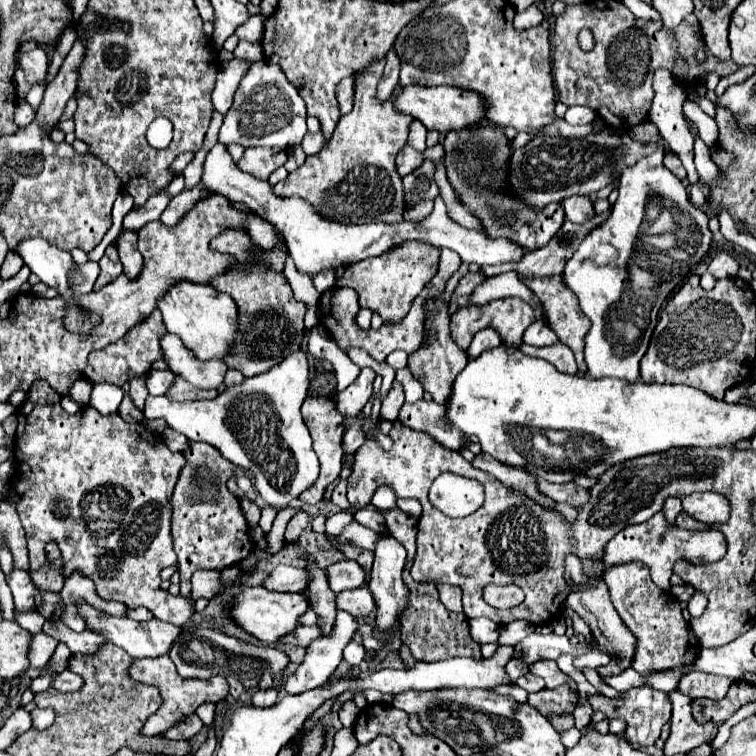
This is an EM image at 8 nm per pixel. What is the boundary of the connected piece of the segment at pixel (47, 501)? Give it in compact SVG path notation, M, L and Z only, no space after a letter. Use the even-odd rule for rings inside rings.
M35 381L29 389L29 399L15 413L19 421L15 433L17 479L11 481L7 499L17 505L23 529L27 533L31 569L39 569L45 563L45 554L50 561L39 571L29 570L31 582L41 591L59 593L65 583L63 573L59 570L63 569L65 561L67 573L79 569L87 577L93 575L96 592L101 599L119 601L127 607L143 605L157 619L181 627L193 615L198 598L210 600L229 588L223 585L219 571L202 569L197 570L192 576L191 598L180 594L173 596L160 588L161 569L177 563L177 555L171 547L169 535L169 497L173 493L173 485L179 477L179 471L185 465L183 455L169 451L161 437L149 433L143 423L127 423L117 413L101 415L93 407L83 407L79 413L67 415L61 409L59 401L61 395L53 391L47 381ZM87 533L97 533L99 537L95 541L89 541Z

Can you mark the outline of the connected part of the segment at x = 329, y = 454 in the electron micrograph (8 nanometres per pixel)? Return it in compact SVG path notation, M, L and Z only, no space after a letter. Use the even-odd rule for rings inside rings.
M307 397L305 403L303 403L303 419L305 419L305 425L309 427L309 433L313 437L313 449L315 453L319 455L319 463L321 463L321 473L315 481L313 487L305 489L299 499L303 503L309 503L309 505L315 505L322 499L324 499L325 487L329 483L333 483L339 473L341 473L341 459L343 459L343 451L341 451L341 439L343 439L343 421L345 417L341 417L341 413L337 413L337 407L333 405L333 399L325 399L325 397Z

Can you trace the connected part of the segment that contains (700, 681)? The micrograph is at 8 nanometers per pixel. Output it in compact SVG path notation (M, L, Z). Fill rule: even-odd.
M691 671L685 679L681 679L679 683L679 691L689 695L691 699L723 699L725 693L729 691L733 679L729 677L719 677L713 673L703 673L703 671Z

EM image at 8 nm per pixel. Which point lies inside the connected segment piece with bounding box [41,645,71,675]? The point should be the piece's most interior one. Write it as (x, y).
(60, 660)

